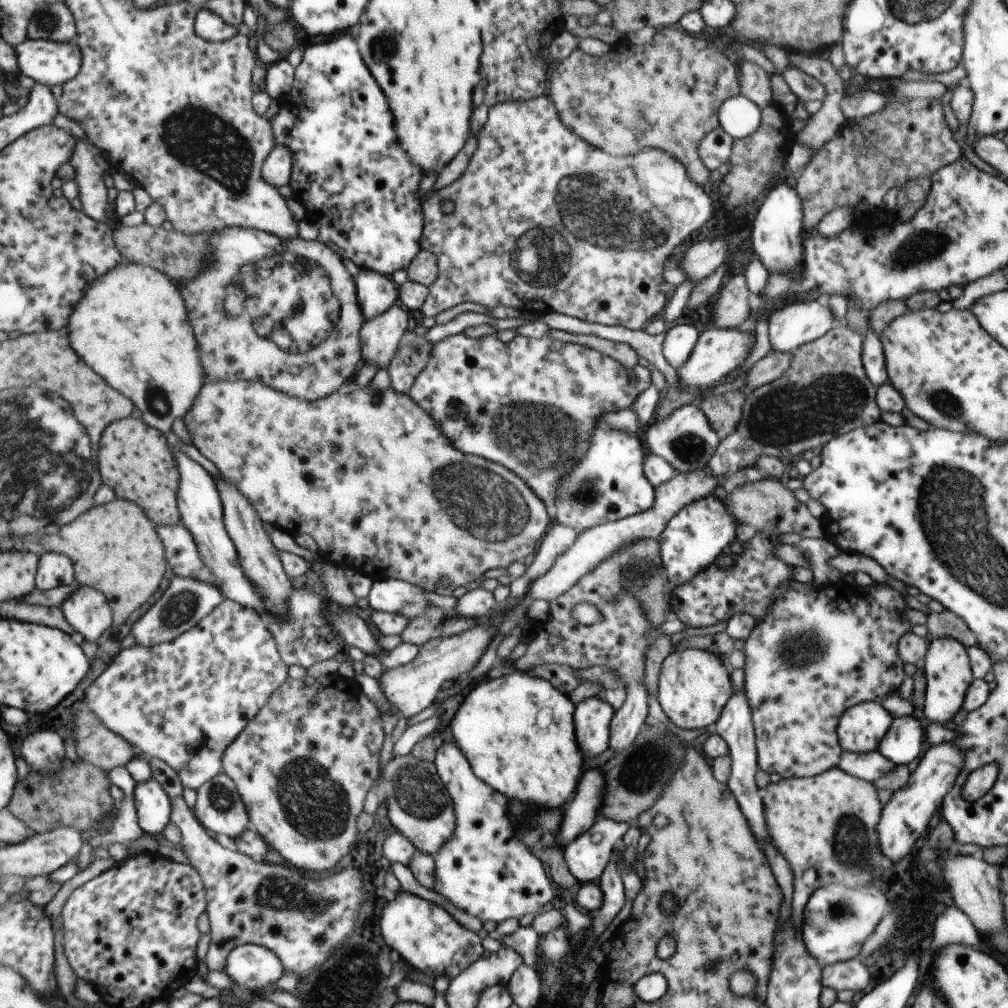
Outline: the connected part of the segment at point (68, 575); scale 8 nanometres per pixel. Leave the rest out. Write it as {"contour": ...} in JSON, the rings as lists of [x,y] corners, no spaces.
{"contour":[[[47,552],[40,557],[38,576],[39,590],[53,590],[59,586],[71,586],[76,582],[76,572],[73,560],[57,552]]]}

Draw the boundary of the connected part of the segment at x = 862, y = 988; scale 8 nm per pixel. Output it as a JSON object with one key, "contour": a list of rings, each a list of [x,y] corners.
{"contour":[[[849,959],[822,967],[822,986],[839,990],[851,990],[856,996],[862,995],[871,987],[867,964],[861,960]]]}

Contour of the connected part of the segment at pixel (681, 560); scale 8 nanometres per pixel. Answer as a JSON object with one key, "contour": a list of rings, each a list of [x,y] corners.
{"contour":[[[713,495],[690,502],[671,517],[661,536],[656,538],[661,550],[660,566],[671,586],[689,582],[693,576],[715,561],[715,556],[724,552],[736,540],[737,524],[737,520],[727,512],[727,506]]]}

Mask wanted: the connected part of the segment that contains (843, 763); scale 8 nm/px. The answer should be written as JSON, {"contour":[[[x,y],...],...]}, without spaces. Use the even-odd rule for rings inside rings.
{"contour":[[[877,751],[870,753],[842,752],[838,767],[855,778],[873,783],[885,774],[889,774],[895,768],[895,764]]]}

